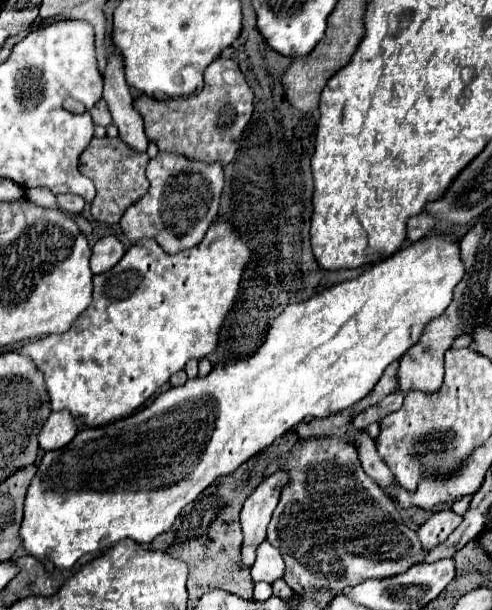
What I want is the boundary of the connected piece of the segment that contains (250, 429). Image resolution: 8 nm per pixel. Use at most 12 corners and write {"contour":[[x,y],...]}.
{"contour":[[430,235],[38,459],[22,547],[140,545],[352,407],[464,275]]}

